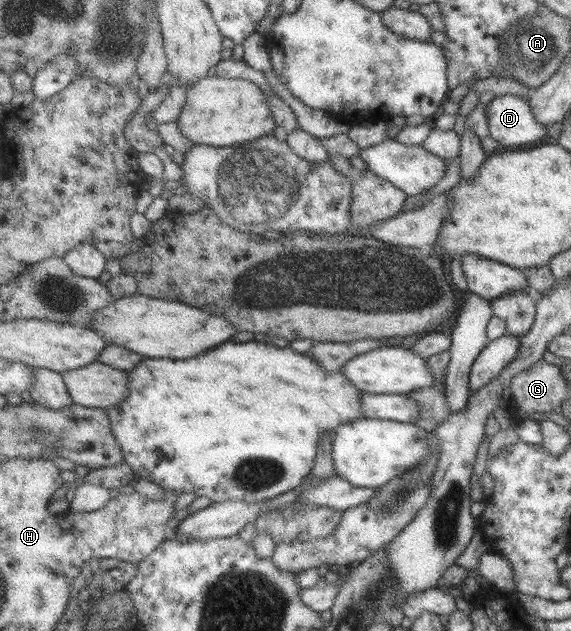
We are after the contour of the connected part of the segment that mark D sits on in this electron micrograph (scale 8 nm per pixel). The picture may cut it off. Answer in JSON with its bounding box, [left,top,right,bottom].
[484,95,547,145]

